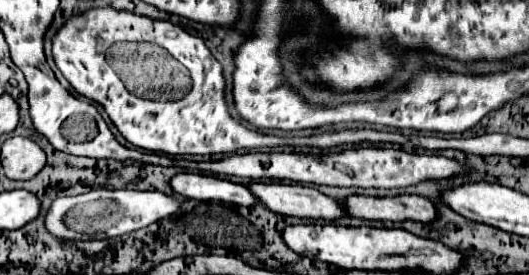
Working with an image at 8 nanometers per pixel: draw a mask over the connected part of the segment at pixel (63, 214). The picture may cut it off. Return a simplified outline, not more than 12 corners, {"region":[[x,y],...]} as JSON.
{"region":[[97,189],[57,197],[59,239],[111,239],[175,215],[179,193]]}

